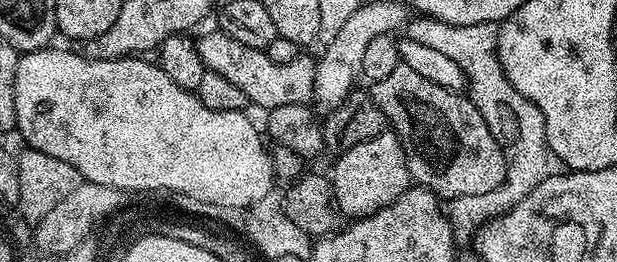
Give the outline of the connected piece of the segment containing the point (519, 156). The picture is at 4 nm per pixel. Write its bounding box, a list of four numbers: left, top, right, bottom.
[405,16,564,238]

